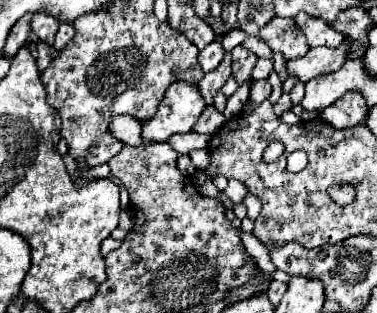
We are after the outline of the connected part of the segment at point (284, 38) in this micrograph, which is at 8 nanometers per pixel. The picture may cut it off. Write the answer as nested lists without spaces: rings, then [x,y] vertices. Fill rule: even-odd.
[[[275,17],[261,29],[261,37],[273,51],[281,51],[285,59],[303,57],[309,51],[307,39],[303,37],[303,31],[295,25],[293,19]]]

